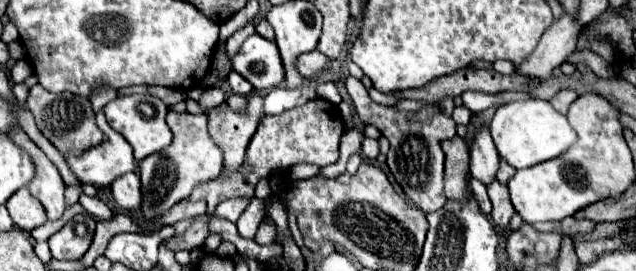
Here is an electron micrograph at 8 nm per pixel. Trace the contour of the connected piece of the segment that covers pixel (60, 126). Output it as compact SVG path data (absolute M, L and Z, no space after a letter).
M35 84L29 92L27 98L27 108L33 112L37 128L43 132L43 136L61 152L83 152L91 146L101 144L107 136L99 130L99 126L95 124L95 110L89 102L89 98L83 96L75 96L71 92L61 92L61 94L53 94L49 90L45 90L43 86Z

